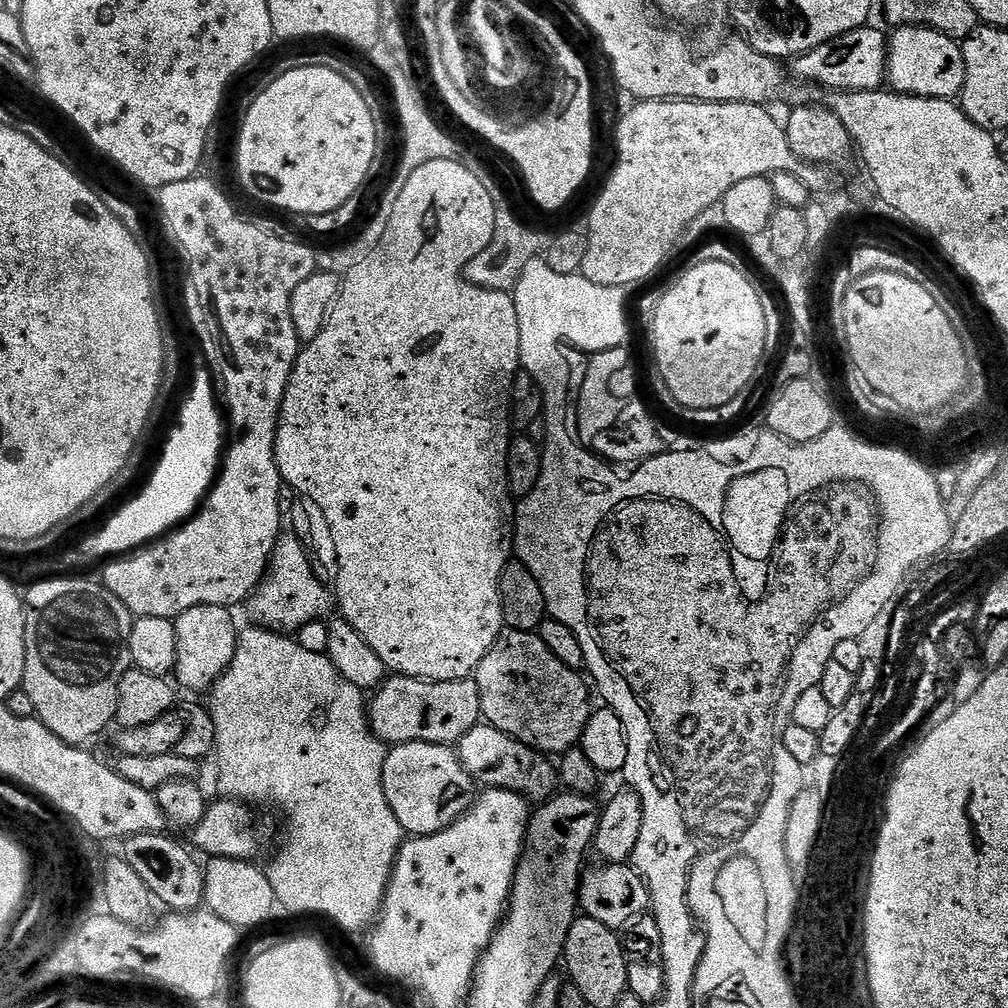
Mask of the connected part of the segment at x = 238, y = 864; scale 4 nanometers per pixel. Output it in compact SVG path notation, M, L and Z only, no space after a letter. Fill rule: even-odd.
M217 856L207 861L203 869L205 878L205 894L203 903L209 912L222 918L224 923L232 923L236 929L256 928L259 924L264 924L272 916L272 911L277 911L278 905L274 886L270 886L270 878L263 867L246 860L235 860L234 858L222 858Z

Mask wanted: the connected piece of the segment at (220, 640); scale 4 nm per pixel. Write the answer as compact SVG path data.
M194 606L177 616L176 627L176 665L174 676L180 679L181 689L207 693L212 685L230 666L236 653L238 627L233 613L222 606Z

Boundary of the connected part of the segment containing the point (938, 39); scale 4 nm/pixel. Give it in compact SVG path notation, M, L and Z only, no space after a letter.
M920 22L905 24L897 27L893 32L896 33L890 36L886 44L888 50L887 87L902 96L955 101L959 97L966 78L963 47L953 37Z

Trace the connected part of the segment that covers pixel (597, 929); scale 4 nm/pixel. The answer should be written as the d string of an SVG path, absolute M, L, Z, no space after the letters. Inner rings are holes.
M582 914L572 923L564 943L562 964L568 967L569 981L573 987L582 990L589 1005L596 1006L603 1000L614 1002L628 991L629 961L622 955L621 937L615 929L603 926L597 919Z

